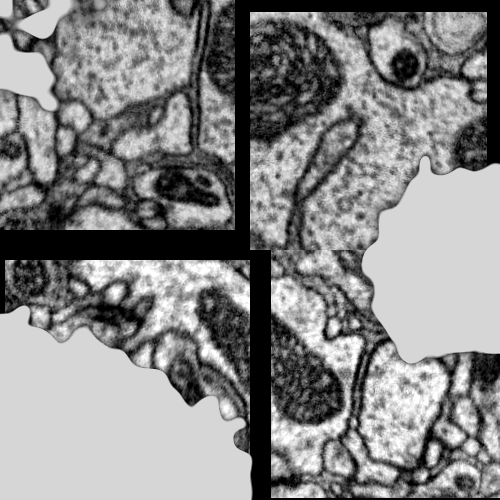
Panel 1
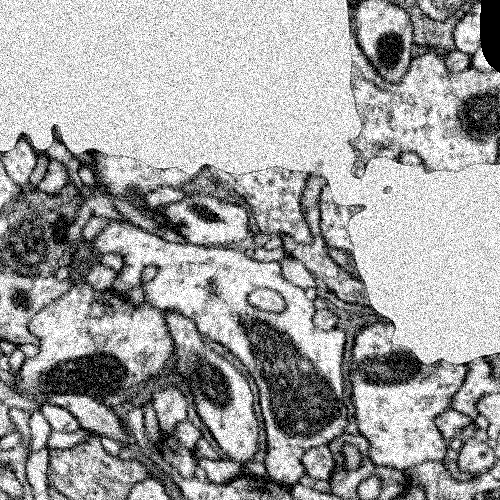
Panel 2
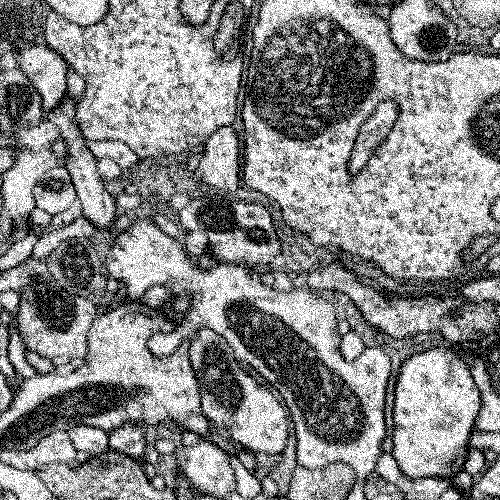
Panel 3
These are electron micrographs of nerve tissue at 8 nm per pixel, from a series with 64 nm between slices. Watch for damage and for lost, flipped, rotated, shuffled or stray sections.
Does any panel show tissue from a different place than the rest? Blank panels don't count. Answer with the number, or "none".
none

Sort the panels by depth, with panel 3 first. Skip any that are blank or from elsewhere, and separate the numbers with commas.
3, 1, 2

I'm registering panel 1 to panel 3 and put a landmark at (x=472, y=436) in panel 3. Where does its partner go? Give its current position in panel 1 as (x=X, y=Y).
(x=430, y=432)

